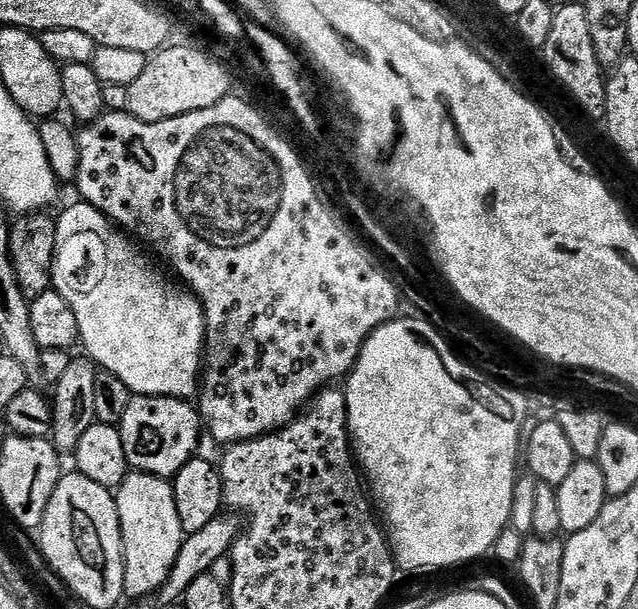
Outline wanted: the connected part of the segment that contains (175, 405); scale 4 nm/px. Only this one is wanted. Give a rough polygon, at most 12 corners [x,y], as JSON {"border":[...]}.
{"border":[[135,395],[120,425],[131,469],[174,478],[198,448],[200,412]]}

